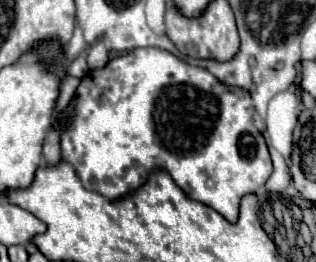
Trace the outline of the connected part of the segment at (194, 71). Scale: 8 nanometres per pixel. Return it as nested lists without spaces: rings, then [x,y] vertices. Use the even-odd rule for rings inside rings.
[[[135,48],[133,52],[127,52],[127,54],[121,54],[117,58],[113,58],[105,68],[101,70],[93,70],[89,72],[77,92],[75,92],[75,98],[73,98],[73,106],[75,106],[75,116],[71,118],[71,126],[69,130],[63,134],[61,138],[61,156],[65,160],[69,160],[75,170],[77,170],[77,176],[81,178],[83,186],[105,196],[107,200],[115,200],[119,196],[125,196],[129,192],[133,192],[133,188],[141,186],[145,182],[145,176],[157,168],[163,168],[167,170],[175,184],[187,192],[189,198],[193,200],[199,200],[207,206],[211,206],[213,210],[217,210],[221,216],[225,216],[229,222],[237,220],[239,216],[239,202],[245,194],[249,192],[257,192],[261,186],[265,186],[267,178],[271,176],[273,172],[273,166],[271,166],[271,156],[269,156],[269,150],[267,150],[267,144],[265,144],[265,138],[263,134],[255,128],[253,124],[253,112],[255,112],[255,106],[253,106],[253,100],[249,96],[247,90],[243,88],[235,88],[235,86],[229,86],[229,84],[223,84],[219,78],[215,78],[209,70],[205,68],[199,68],[199,66],[191,66],[187,62],[183,62],[181,58],[177,58],[175,54],[171,54],[169,50],[163,50],[163,48]]]

